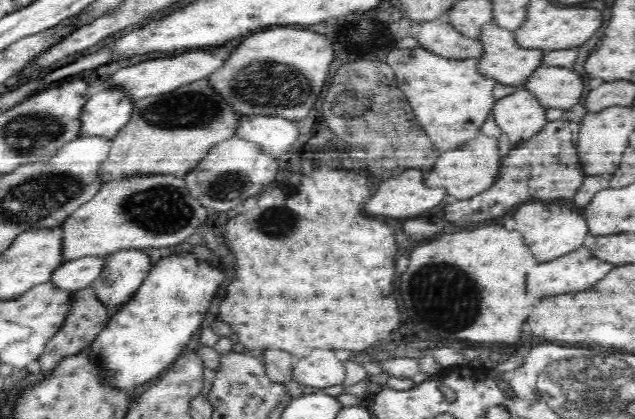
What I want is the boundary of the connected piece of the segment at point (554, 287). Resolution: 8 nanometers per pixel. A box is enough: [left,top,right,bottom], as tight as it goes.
[525,244,611,296]

